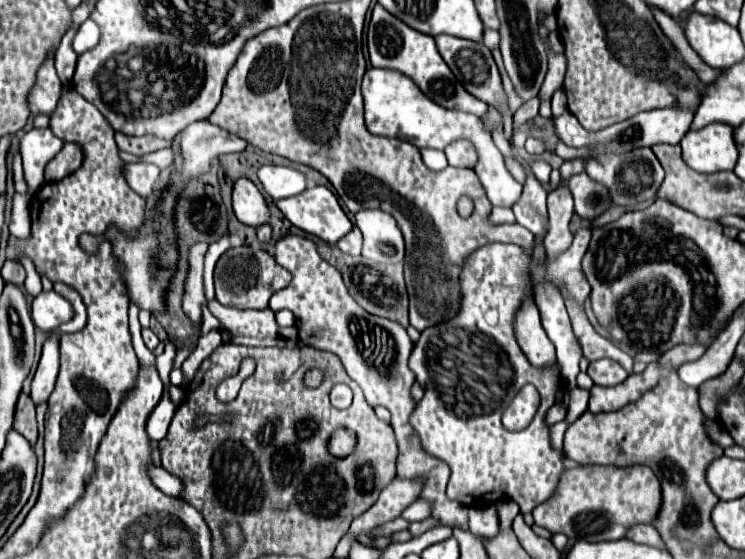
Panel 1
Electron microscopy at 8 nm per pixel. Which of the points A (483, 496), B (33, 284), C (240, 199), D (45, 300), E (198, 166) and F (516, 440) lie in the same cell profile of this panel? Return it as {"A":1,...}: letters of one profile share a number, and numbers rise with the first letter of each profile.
{"A":1,"B":2,"C":3,"D":4,"E":5,"F":1}

